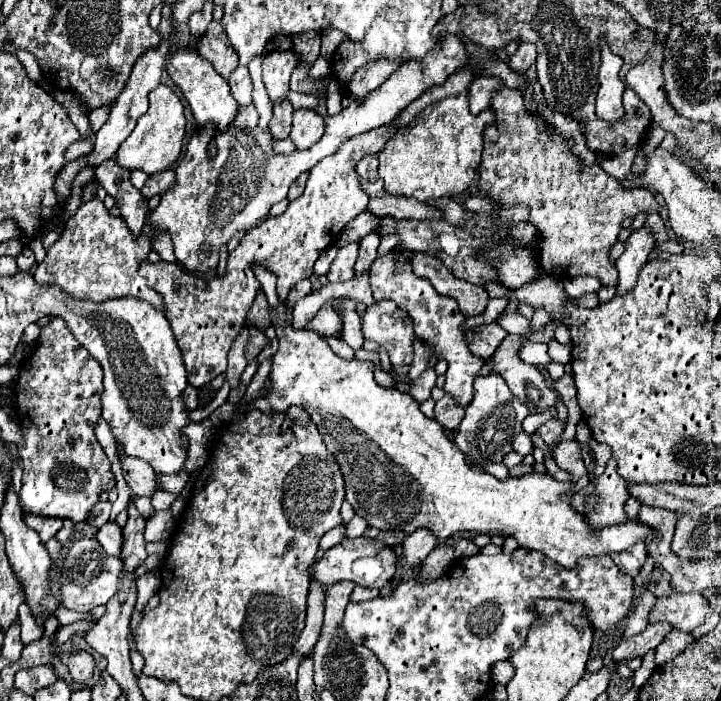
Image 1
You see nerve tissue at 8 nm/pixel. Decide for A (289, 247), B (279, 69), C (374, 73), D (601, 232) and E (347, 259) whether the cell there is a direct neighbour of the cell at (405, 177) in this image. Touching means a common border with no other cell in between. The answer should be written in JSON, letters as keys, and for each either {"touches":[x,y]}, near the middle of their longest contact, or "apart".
{"A":{"touches":[386,141]},"B":"apart","C":"apart","D":{"touches":[482,137]},"E":"apart"}

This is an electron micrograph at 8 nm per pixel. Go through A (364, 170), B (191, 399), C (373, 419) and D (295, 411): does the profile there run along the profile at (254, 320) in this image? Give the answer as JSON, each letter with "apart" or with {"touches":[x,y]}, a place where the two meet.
{"A":"apart","B":"apart","C":{"touches":[266,299]},"D":"apart"}

